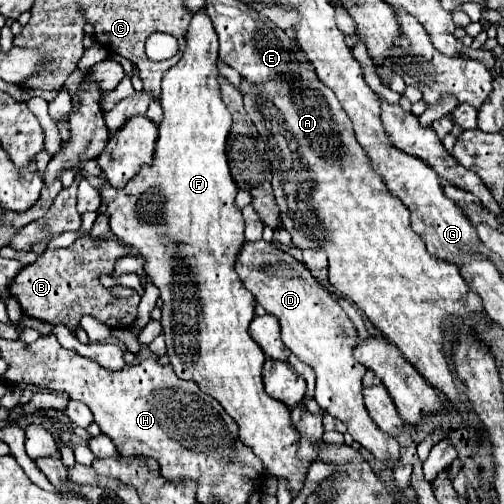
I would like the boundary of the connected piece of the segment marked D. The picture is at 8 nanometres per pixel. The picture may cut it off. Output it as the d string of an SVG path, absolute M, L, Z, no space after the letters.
M263 239L243 243L235 261L235 271L255 295L257 303L279 319L281 339L291 349L291 353L303 363L311 365L317 373L315 401L321 405L321 409L343 421L349 435L387 469L399 467L399 443L393 435L381 431L365 409L361 379L367 367L353 359L351 349L357 345L357 329L347 313L339 307L337 299L311 277L301 261Z

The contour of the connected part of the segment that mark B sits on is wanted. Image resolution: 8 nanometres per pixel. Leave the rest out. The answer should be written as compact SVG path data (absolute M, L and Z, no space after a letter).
M83 235L65 249L47 249L33 265L23 267L17 273L15 283L9 283L9 293L19 301L25 315L39 321L75 329L79 319L85 313L91 313L111 329L127 329L131 321L135 321L139 295L135 293L129 299L115 299L99 281L99 275L111 273L115 261L123 255L127 255L123 243L99 241L95 245L89 235Z

